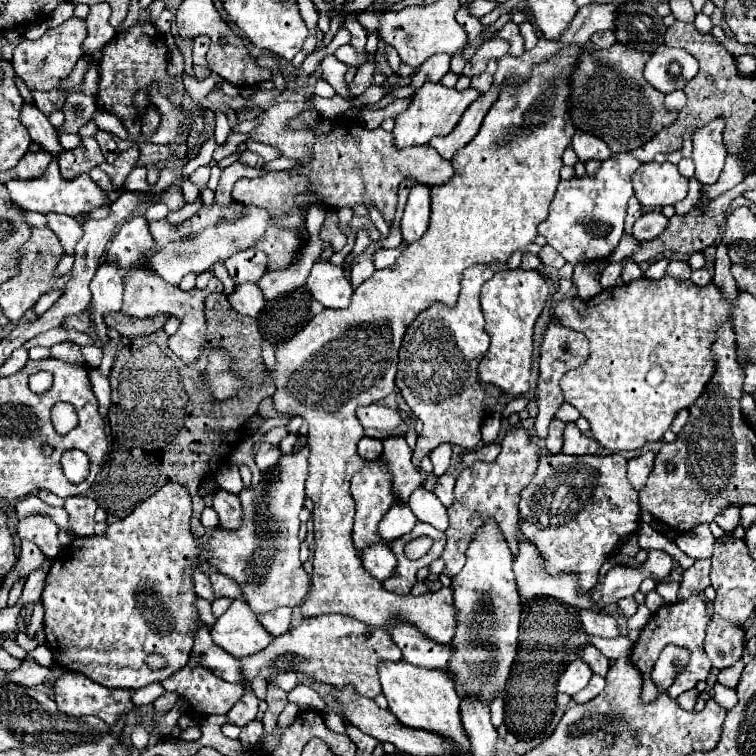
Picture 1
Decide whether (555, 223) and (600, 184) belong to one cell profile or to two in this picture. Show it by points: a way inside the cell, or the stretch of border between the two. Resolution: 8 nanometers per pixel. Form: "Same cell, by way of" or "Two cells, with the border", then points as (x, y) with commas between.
Same cell, by way of (559, 221), (586, 190)

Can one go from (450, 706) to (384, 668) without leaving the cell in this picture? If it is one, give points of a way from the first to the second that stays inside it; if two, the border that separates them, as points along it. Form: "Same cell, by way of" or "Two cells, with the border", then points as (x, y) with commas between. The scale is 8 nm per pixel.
Same cell, by way of (414, 687)

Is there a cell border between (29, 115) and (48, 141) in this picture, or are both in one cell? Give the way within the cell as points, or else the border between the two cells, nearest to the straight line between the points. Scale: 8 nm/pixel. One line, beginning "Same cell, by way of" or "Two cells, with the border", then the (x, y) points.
Same cell, by way of (39, 129)

